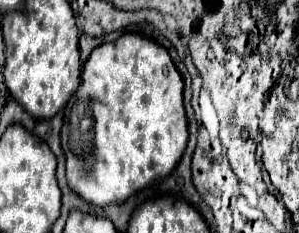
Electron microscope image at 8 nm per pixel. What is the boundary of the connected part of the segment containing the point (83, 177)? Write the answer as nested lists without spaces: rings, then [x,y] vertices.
[[[125,33],[113,43],[97,47],[83,65],[81,85],[63,111],[61,147],[67,157],[67,183],[95,207],[123,203],[155,179],[167,177],[187,145],[187,117],[183,109],[183,79],[169,51],[145,35]]]

